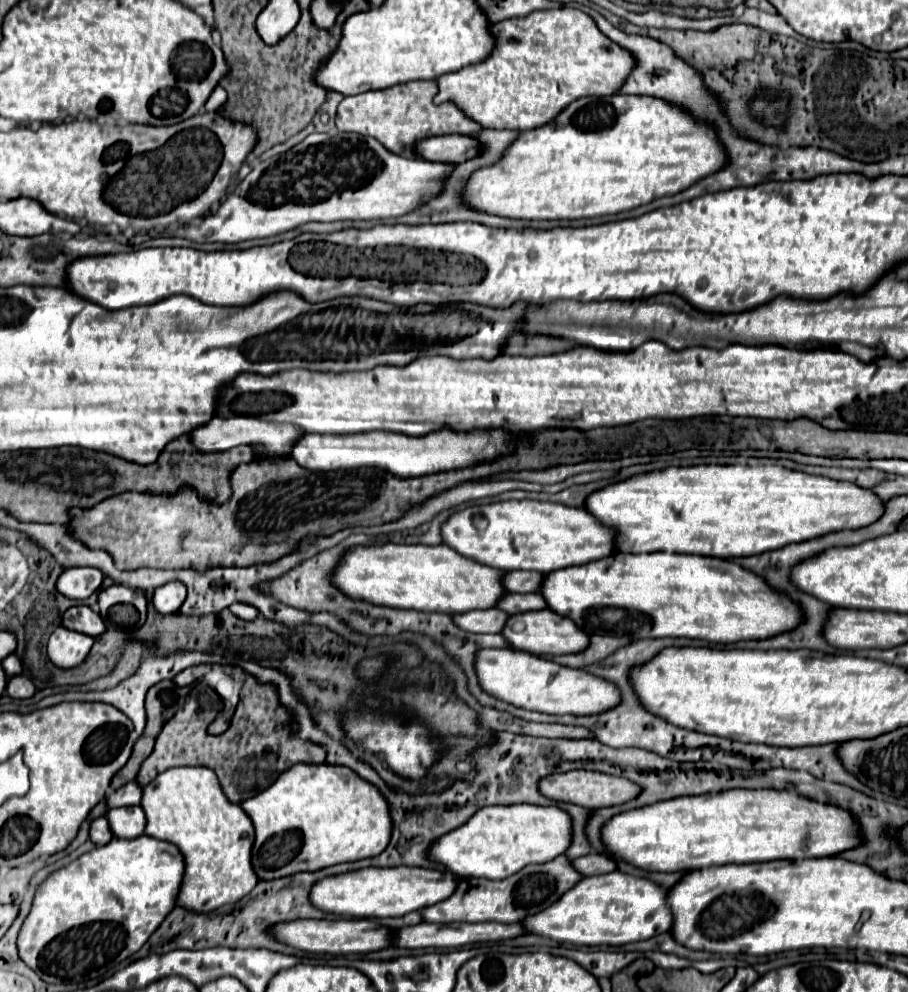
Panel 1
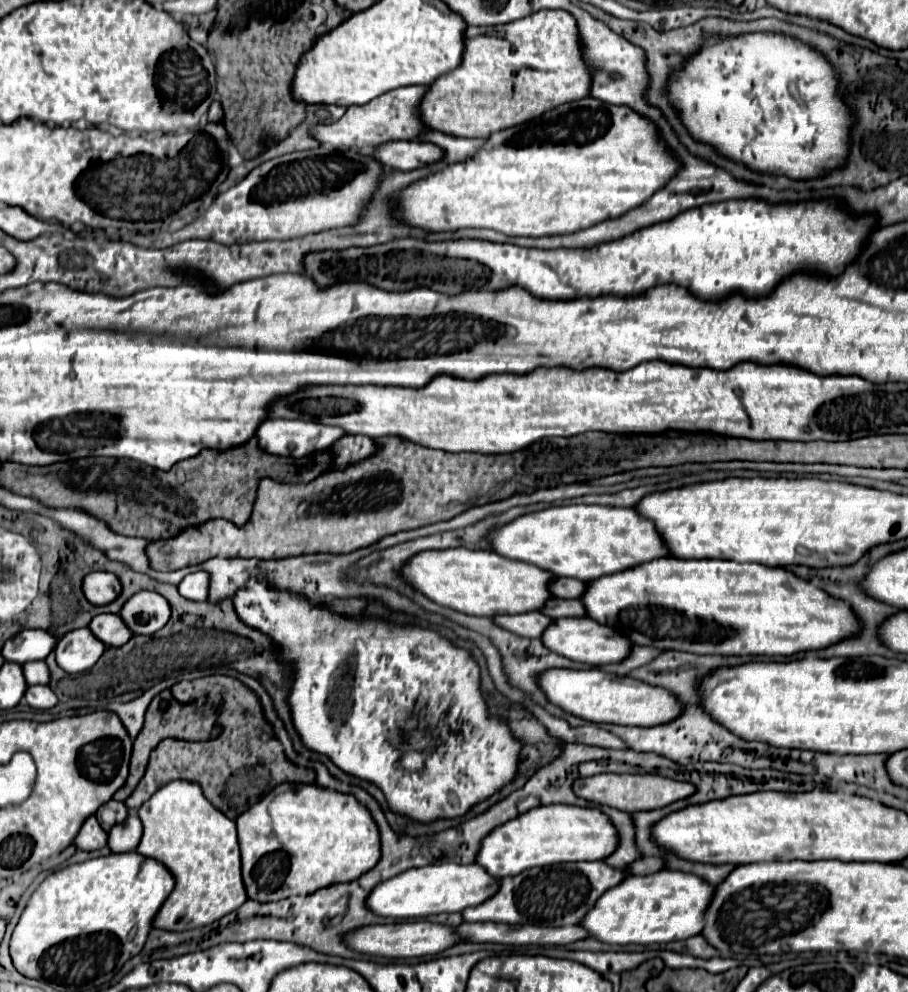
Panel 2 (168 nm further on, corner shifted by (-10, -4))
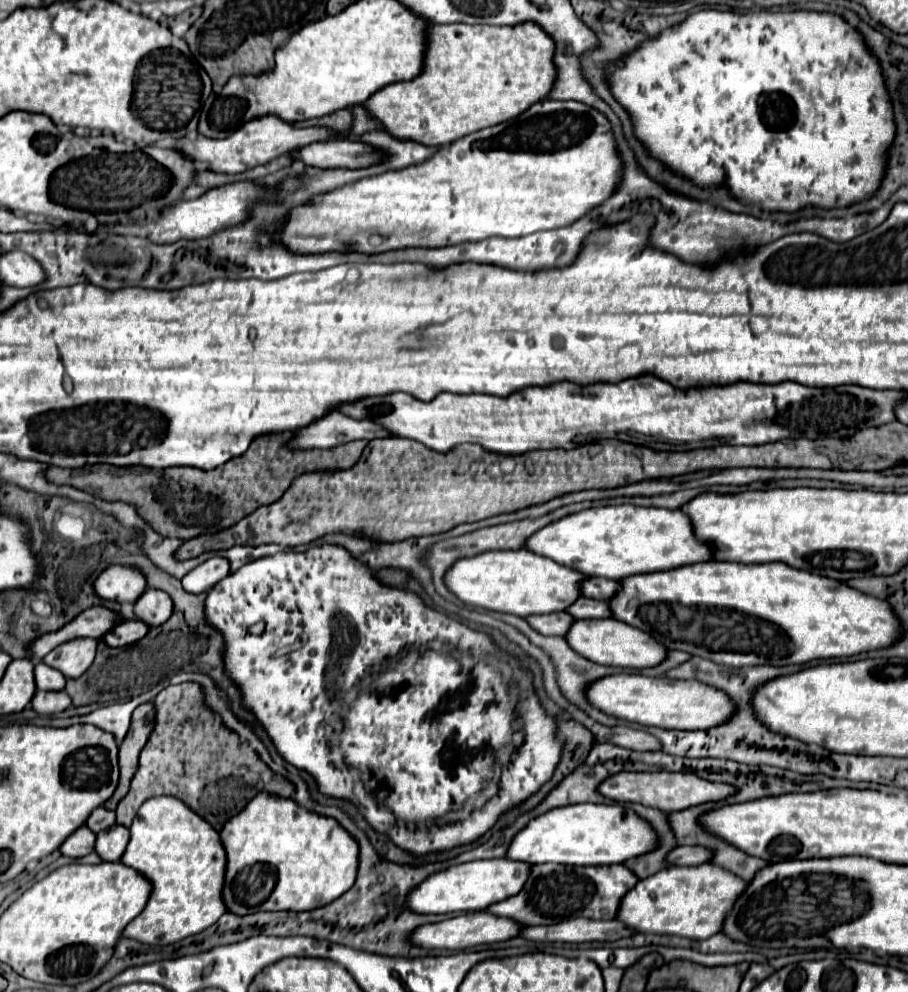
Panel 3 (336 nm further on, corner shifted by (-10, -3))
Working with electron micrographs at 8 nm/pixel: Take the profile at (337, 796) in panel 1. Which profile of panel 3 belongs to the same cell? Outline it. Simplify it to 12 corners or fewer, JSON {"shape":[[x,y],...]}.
{"shape":[[258,793],[220,833],[236,915],[316,909],[356,881],[336,819]]}

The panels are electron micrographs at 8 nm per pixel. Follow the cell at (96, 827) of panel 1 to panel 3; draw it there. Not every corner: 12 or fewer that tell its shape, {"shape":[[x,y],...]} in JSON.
{"shape":[[82,825],[62,843],[62,855],[78,859],[94,851],[96,833]]}

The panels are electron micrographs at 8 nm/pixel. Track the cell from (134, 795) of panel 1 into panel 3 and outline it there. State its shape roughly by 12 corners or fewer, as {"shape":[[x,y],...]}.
{"shape":[[98,807],[86,825],[100,833],[116,823],[116,813]]}

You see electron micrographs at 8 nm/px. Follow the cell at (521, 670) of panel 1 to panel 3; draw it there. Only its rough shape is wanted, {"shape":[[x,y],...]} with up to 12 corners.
{"shape":[[626,673],[586,687],[594,709],[662,729],[710,729],[734,711],[700,681]]}

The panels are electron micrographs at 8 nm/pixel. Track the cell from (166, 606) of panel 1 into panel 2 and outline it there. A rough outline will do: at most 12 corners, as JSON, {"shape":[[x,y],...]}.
{"shape":[[208,572],[188,574],[178,584],[186,600],[208,598]]}

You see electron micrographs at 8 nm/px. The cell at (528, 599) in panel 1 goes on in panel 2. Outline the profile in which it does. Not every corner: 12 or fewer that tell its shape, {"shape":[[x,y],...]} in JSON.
{"shape":[[552,598],[542,608],[550,618],[586,616],[582,600]]}

